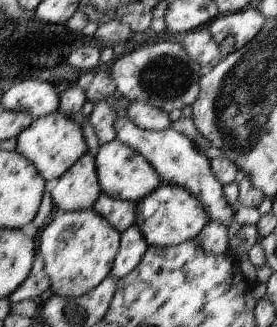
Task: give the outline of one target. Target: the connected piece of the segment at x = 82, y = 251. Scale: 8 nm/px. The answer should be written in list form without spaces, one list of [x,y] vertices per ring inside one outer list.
[[[92,208],[73,212],[55,209],[50,221],[40,230],[36,238],[37,252],[43,255],[45,272],[51,281],[49,294],[75,298],[97,288],[110,275],[113,261],[121,246],[120,236],[120,232]]]

